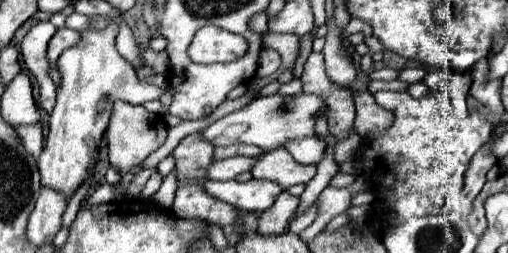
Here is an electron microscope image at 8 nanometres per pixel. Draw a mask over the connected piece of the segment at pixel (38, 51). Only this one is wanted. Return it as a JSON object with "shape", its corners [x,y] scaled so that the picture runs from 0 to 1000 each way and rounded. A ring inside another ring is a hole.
{"shape":[[[100,87],[69,95],[41,174],[41,213],[49,237],[49,269],[73,308],[81,356],[81,427],[89,443],[104,435],[104,316],[96,308],[96,237],[93,237],[93,174],[112,111]]]}

